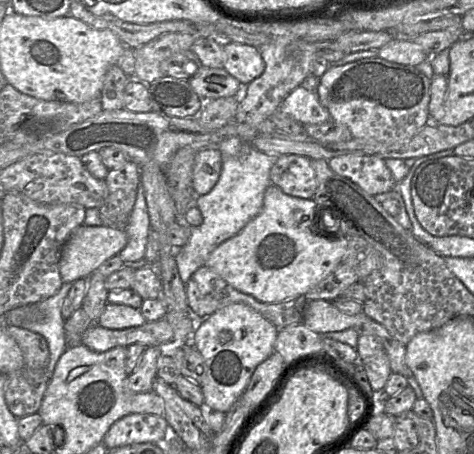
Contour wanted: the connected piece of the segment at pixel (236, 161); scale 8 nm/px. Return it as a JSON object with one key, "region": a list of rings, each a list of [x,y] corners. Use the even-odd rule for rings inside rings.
{"region":[[[230,137],[220,142],[222,170],[212,190],[197,196],[194,205],[201,211],[203,223],[190,228],[187,244],[177,249],[175,260],[181,280],[186,284],[201,267],[206,266],[210,254],[223,242],[239,233],[263,207],[264,194],[271,183],[270,170],[277,157],[247,145],[241,139]]]}

